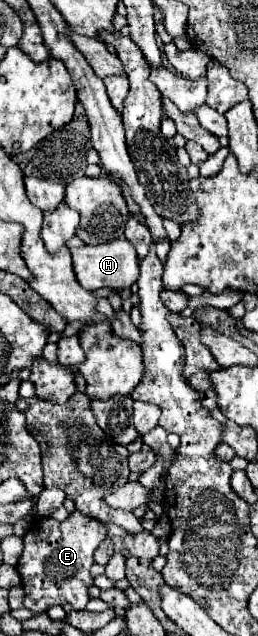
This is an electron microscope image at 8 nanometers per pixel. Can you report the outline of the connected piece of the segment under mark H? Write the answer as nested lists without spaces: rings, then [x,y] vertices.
[[[114,239],[102,245],[82,245],[78,249],[72,249],[72,261],[74,261],[74,273],[78,283],[88,291],[102,289],[102,287],[110,287],[110,289],[130,287],[136,283],[140,273],[136,249],[126,239]]]

